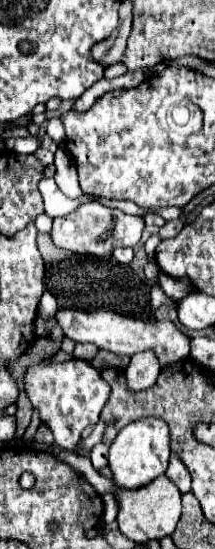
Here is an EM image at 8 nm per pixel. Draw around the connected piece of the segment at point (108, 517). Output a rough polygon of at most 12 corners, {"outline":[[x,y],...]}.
{"outline":[[103,495],[103,521],[109,525],[117,517],[113,495]]}

